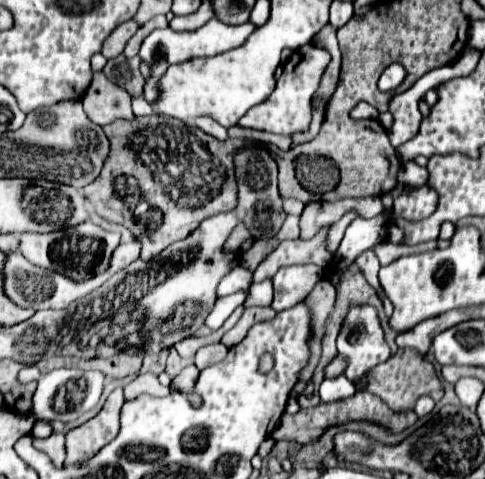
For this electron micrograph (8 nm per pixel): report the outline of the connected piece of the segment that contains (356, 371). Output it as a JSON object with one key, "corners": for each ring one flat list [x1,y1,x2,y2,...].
{"corners":[[370,305,350,307,346,317,344,317,344,323,340,327,336,347,342,355,346,355,350,359,350,365,346,369,346,377,352,383,358,383,362,379,362,375,366,375,378,363,384,363,390,357,390,347,384,339,384,331,382,331,382,325,380,325,380,319,378,319,378,311]]}

